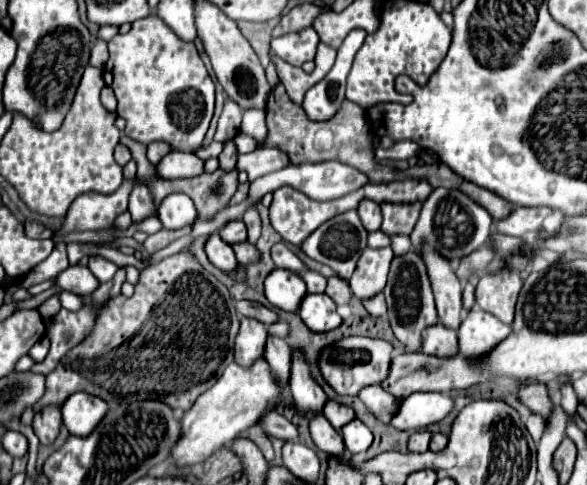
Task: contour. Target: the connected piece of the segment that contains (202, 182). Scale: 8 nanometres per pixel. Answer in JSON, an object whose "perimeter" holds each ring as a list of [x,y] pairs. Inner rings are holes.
{"perimeter":[[[122,134],[120,138],[120,144],[128,146],[128,150],[132,152],[132,158],[138,162],[138,176],[144,178],[150,186],[150,192],[154,194],[154,202],[160,204],[164,194],[172,194],[172,192],[196,192],[196,210],[198,210],[198,218],[200,220],[208,220],[212,218],[218,210],[226,208],[230,204],[230,198],[234,196],[236,192],[236,186],[238,186],[238,180],[236,180],[236,170],[232,172],[222,172],[222,170],[216,170],[212,174],[198,174],[196,178],[178,178],[178,180],[162,180],[162,178],[156,178],[156,168],[148,162],[146,158],[146,152],[144,152],[144,144],[136,142],[136,140],[130,140],[126,134]]]}

